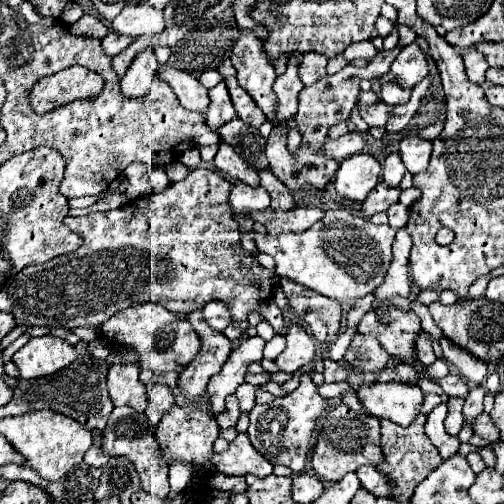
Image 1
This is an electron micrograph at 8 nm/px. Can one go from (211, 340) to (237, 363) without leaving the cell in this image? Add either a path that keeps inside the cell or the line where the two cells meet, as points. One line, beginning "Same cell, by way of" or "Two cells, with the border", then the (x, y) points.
Two cells, with the border (215, 413), (212, 412), (211, 400), (207, 391), (208, 382), (212, 379), (212, 376), (215, 376), (222, 370), (233, 349)

